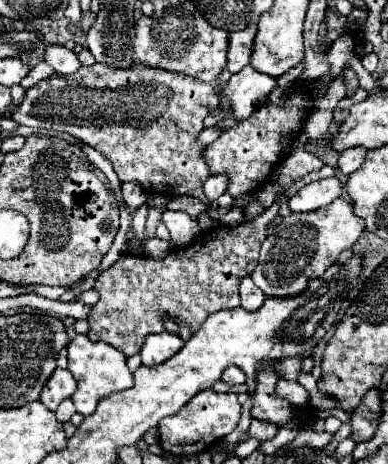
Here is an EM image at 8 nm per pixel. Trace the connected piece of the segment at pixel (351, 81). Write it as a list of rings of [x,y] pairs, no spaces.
[[[350,65],[344,67],[344,83],[346,83],[346,97],[352,97],[356,93],[356,89],[360,87],[358,85],[358,75],[352,71]]]

